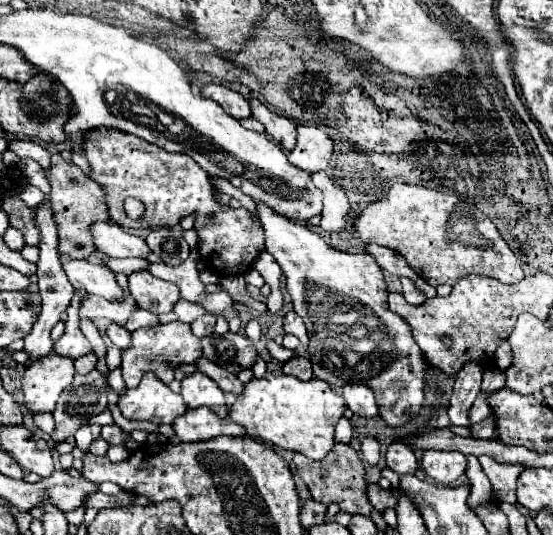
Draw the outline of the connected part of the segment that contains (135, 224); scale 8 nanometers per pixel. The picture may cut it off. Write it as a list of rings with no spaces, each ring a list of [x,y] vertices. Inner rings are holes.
[[[95,127],[87,133],[85,141],[83,141],[83,153],[89,161],[89,177],[99,183],[105,191],[105,203],[109,207],[109,215],[111,219],[125,229],[155,229],[155,227],[173,227],[177,225],[183,217],[193,215],[195,217],[195,231],[199,235],[199,255],[203,257],[203,265],[221,275],[239,275],[245,273],[247,269],[251,269],[253,261],[257,259],[259,253],[263,253],[265,249],[265,235],[263,235],[263,227],[259,227],[259,221],[243,207],[233,209],[229,205],[219,205],[215,201],[215,189],[211,183],[211,177],[189,157],[183,153],[167,153],[135,135],[117,131],[117,129],[109,129],[109,127]],[[127,197],[135,197],[139,201],[145,203],[145,215],[143,219],[129,219],[127,213],[123,211],[123,201]]]

